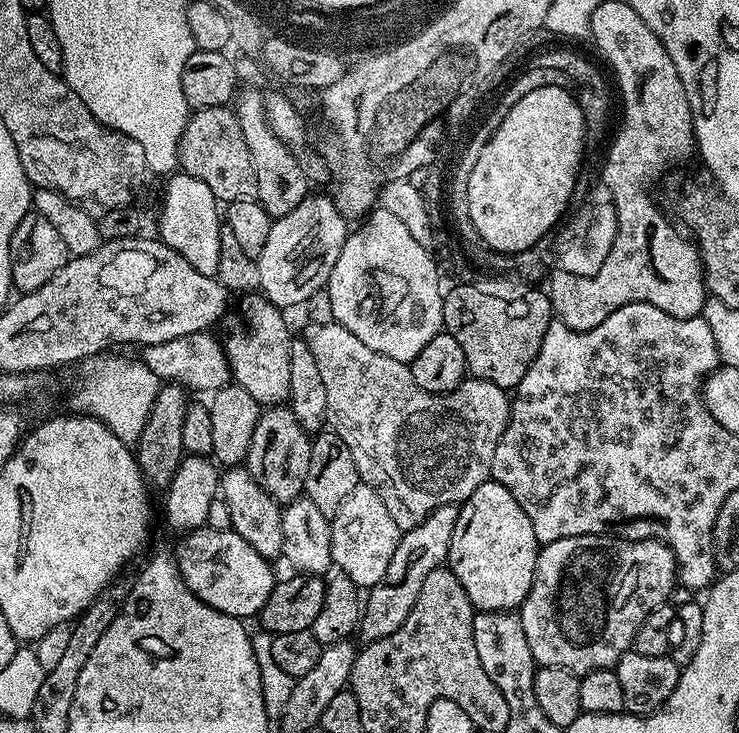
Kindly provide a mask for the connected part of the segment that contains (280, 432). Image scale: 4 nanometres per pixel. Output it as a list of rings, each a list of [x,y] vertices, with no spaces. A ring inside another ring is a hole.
[[[268,406],[261,411],[250,442],[246,467],[252,477],[283,506],[304,495],[306,473],[310,471],[312,436],[298,422],[288,406]]]

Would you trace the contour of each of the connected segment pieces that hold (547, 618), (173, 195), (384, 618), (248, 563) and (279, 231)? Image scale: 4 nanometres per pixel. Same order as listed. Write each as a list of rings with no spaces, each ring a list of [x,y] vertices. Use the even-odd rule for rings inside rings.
[[[605,534],[603,536],[571,536],[562,538],[558,542],[550,542],[543,545],[536,553],[536,569],[534,570],[534,582],[530,586],[530,594],[526,594],[524,603],[518,609],[518,615],[522,622],[522,630],[526,630],[526,642],[530,642],[530,654],[534,654],[537,665],[558,666],[562,670],[570,670],[577,674],[583,674],[599,668],[615,669],[623,652],[629,651],[634,642],[634,634],[638,634],[638,626],[642,626],[642,618],[654,610],[654,606],[662,606],[669,603],[673,588],[678,584],[678,569],[676,567],[676,555],[660,540],[623,540],[621,536]]]
[[[183,170],[167,177],[168,185],[164,188],[164,197],[160,200],[160,232],[159,239],[166,246],[178,250],[198,274],[215,276],[218,270],[218,253],[222,242],[222,212],[218,209],[218,201],[210,194],[210,186],[199,178],[186,174]]]
[[[455,504],[438,506],[426,519],[418,522],[418,526],[407,529],[401,535],[398,550],[394,550],[394,558],[390,558],[390,566],[386,569],[382,582],[367,589],[368,601],[366,599],[363,601],[358,623],[358,636],[361,636],[361,641],[377,640],[394,634],[394,630],[398,630],[398,626],[402,626],[402,622],[406,622],[406,618],[410,618],[410,610],[414,610],[414,602],[418,602],[418,594],[422,594],[422,582],[426,582],[430,570],[441,567],[447,561],[448,543],[450,537],[454,535],[454,522],[458,522],[459,513],[459,507]]]
[[[207,526],[191,529],[188,536],[174,551],[174,559],[186,586],[206,606],[222,614],[241,618],[255,617],[266,606],[278,576],[272,573],[273,565],[246,538],[231,530],[214,530]]]
[[[310,194],[298,202],[290,214],[275,217],[270,238],[266,238],[266,246],[262,246],[262,254],[256,262],[262,295],[277,306],[303,306],[314,290],[327,285],[349,231],[349,221],[338,211],[331,195]]]

